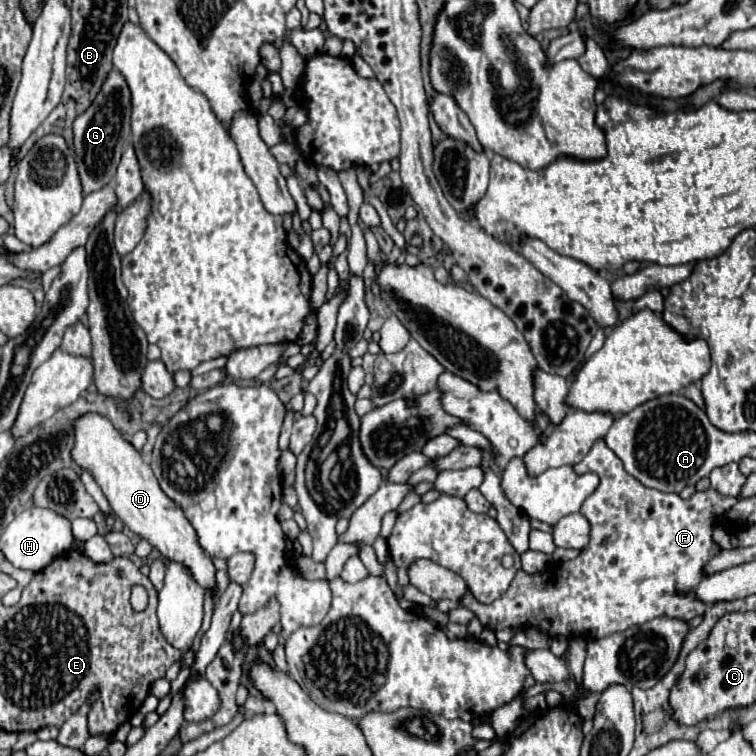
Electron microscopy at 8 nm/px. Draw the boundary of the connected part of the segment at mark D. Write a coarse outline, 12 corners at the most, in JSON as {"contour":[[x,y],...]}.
{"contour":[[106,417],[74,423],[74,461],[112,511],[202,589],[216,569],[184,511]]}

